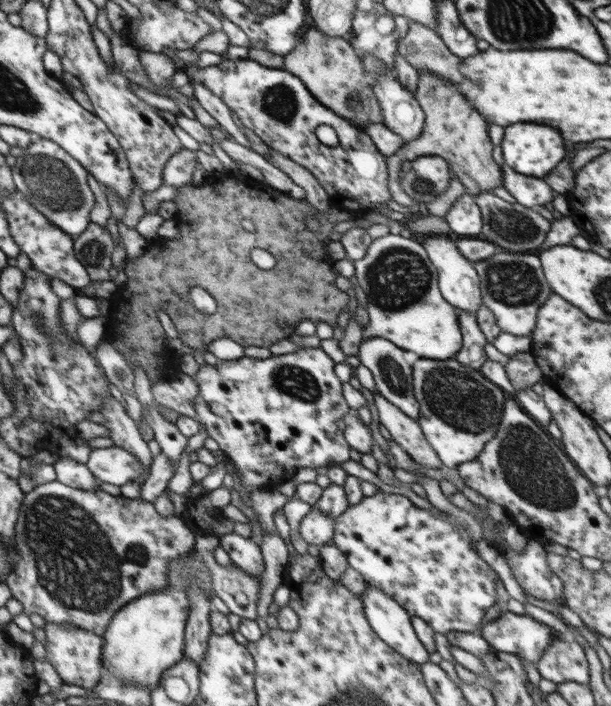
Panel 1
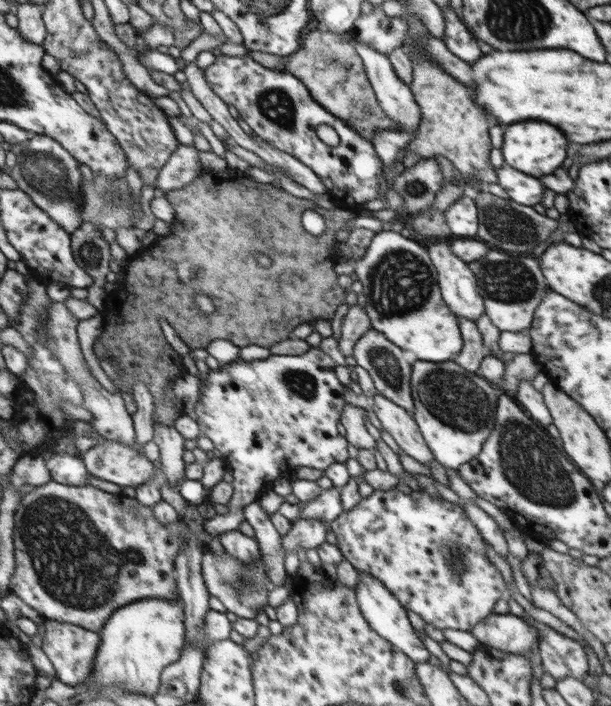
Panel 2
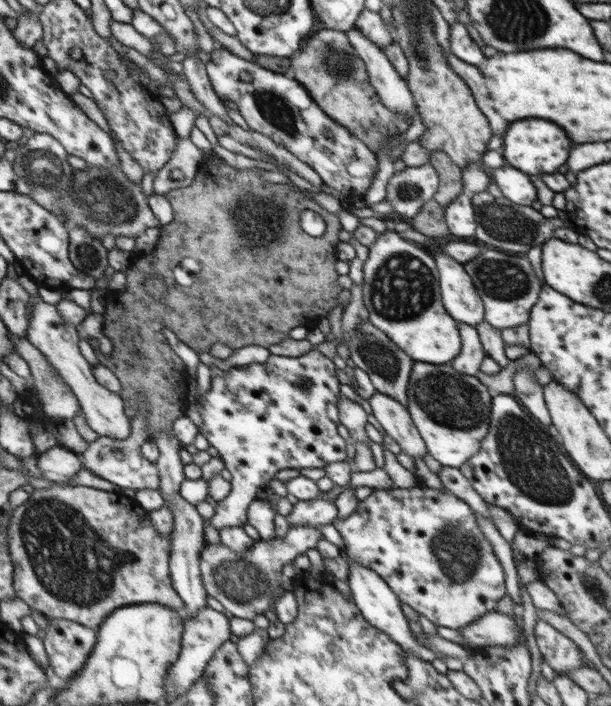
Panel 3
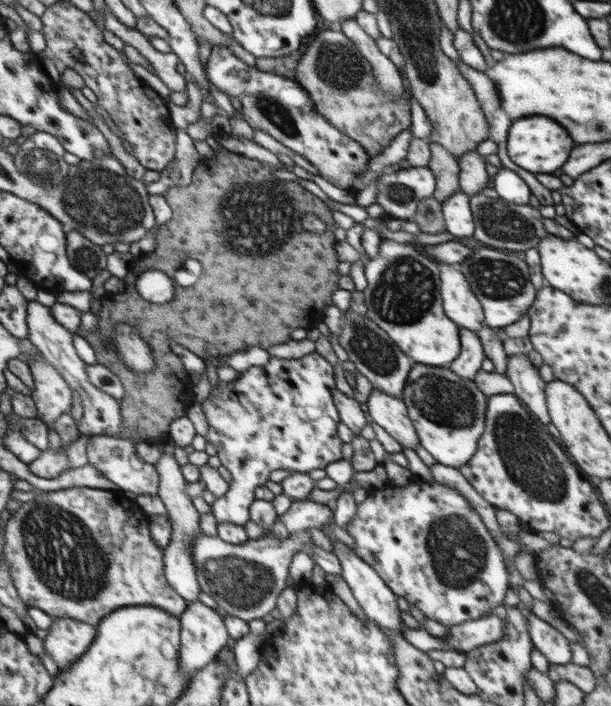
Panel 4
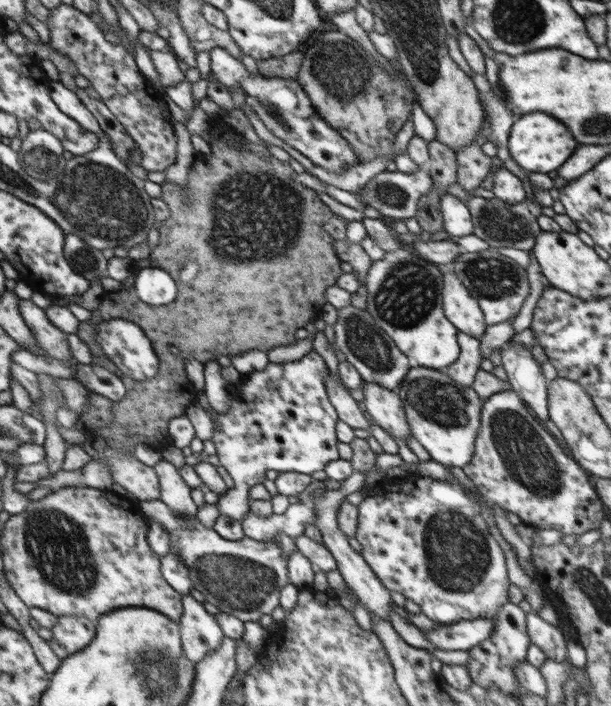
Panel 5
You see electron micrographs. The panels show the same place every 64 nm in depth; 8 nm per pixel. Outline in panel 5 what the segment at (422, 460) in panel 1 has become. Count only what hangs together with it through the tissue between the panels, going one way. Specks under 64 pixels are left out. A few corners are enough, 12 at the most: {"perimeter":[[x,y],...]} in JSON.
{"perimeter":[[368,381],[365,412],[403,440],[412,436],[396,390]]}

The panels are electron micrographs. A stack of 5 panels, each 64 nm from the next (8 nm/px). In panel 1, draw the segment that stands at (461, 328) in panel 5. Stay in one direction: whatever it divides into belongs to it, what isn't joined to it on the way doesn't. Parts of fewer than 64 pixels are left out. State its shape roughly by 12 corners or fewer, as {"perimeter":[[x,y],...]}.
{"perimeter":[[447,235],[422,246],[436,267],[441,295],[477,314],[479,274]]}

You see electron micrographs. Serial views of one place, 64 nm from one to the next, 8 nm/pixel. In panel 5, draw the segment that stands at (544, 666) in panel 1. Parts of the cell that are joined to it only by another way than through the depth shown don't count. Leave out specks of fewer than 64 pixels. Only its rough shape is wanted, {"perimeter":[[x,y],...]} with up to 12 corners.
{"perimeter":[[527,614],[529,640],[547,659],[568,657],[560,627]]}

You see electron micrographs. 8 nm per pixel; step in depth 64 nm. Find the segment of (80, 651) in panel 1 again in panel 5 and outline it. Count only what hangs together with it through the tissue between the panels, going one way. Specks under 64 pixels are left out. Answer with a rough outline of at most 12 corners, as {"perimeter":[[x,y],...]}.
{"perimeter":[[58,617],[48,645],[60,660],[95,636],[96,622]]}

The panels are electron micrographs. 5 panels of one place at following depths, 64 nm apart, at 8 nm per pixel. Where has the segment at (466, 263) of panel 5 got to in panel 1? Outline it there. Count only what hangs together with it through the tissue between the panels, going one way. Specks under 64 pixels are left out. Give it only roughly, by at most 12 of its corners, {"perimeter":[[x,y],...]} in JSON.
{"perimeter":[[538,253],[475,262],[498,326],[532,336],[552,290]]}

